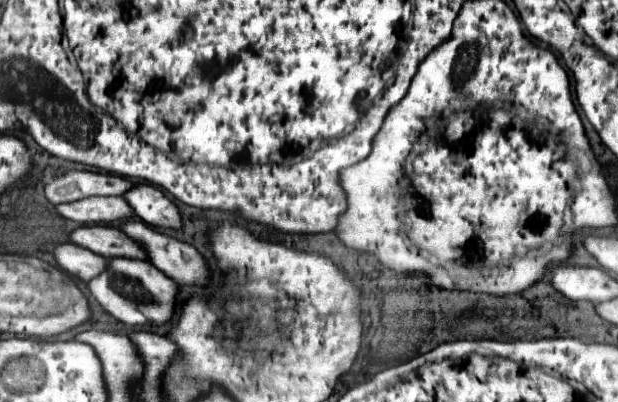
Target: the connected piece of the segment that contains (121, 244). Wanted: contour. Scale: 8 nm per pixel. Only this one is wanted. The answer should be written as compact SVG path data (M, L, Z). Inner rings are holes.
M82 226L72 232L70 240L100 256L108 258L140 258L148 260L148 254L140 242L126 236L116 226Z

